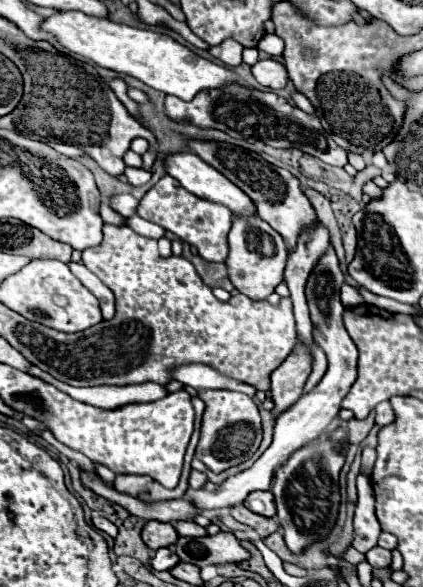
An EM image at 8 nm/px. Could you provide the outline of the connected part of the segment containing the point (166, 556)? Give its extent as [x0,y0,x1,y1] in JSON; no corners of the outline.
[150,548,180,570]

